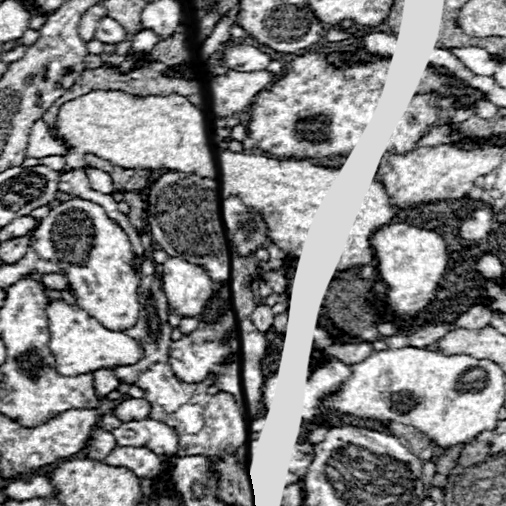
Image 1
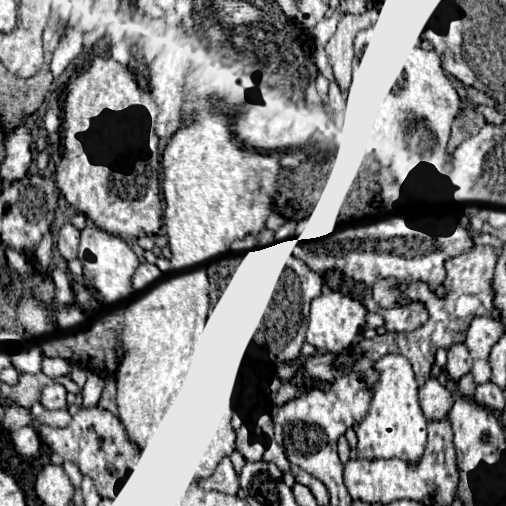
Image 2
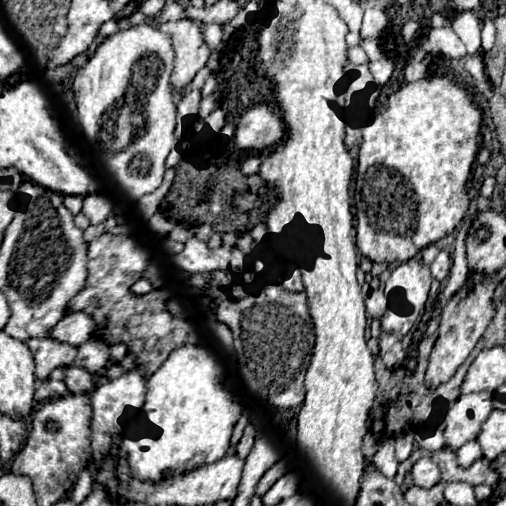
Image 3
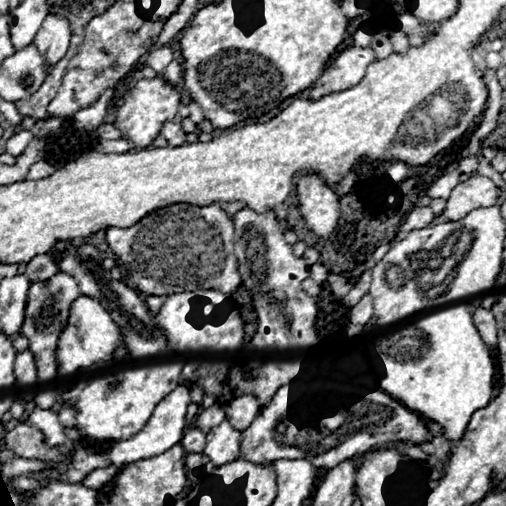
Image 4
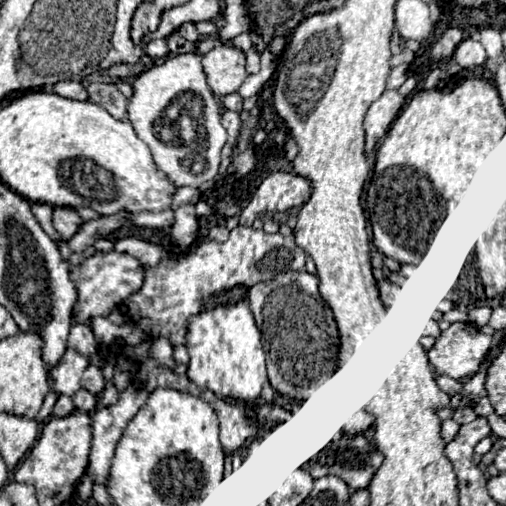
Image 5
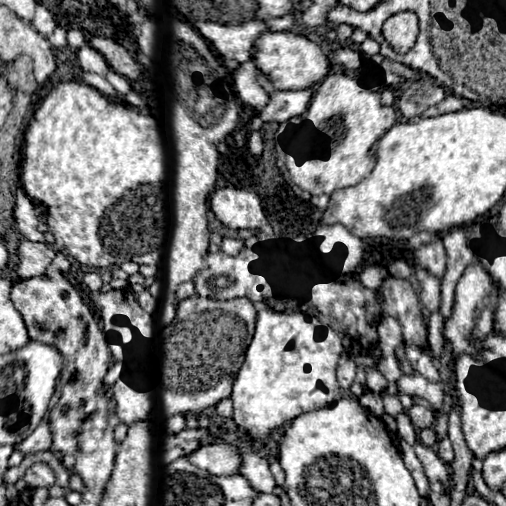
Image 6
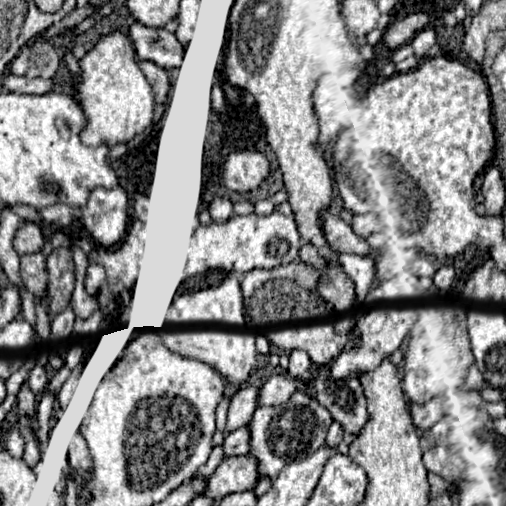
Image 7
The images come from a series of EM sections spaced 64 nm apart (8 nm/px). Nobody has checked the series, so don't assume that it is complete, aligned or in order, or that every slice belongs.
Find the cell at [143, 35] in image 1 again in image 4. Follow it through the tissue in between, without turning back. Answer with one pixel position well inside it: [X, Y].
[9, 110]

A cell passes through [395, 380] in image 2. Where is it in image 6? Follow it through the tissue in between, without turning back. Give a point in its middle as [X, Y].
[350, 486]

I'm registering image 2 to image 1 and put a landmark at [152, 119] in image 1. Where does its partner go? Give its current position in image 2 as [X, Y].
[154, 337]

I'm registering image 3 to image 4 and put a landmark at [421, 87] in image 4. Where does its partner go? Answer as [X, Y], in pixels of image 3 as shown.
[315, 38]

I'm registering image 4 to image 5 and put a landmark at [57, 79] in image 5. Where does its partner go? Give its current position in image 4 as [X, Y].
[497, 332]

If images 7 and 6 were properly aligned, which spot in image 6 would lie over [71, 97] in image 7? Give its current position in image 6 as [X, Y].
[377, 136]

